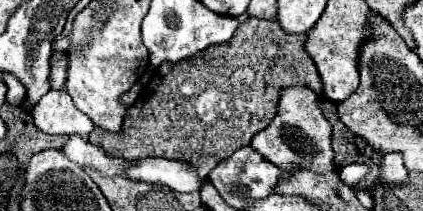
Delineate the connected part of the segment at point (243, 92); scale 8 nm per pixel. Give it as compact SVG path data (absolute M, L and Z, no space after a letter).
M247 18L235 30L233 38L219 46L209 46L193 54L191 58L175 64L163 62L153 70L149 84L143 86L135 104L125 114L125 124L119 134L95 128L89 134L89 142L103 146L111 156L141 160L141 158L169 158L189 162L199 170L201 178L207 178L217 162L229 158L241 146L247 146L251 138L261 132L277 112L279 90L283 86L307 86L315 94L323 94L323 82L319 78L313 58L305 50L307 34L283 34L279 22Z

